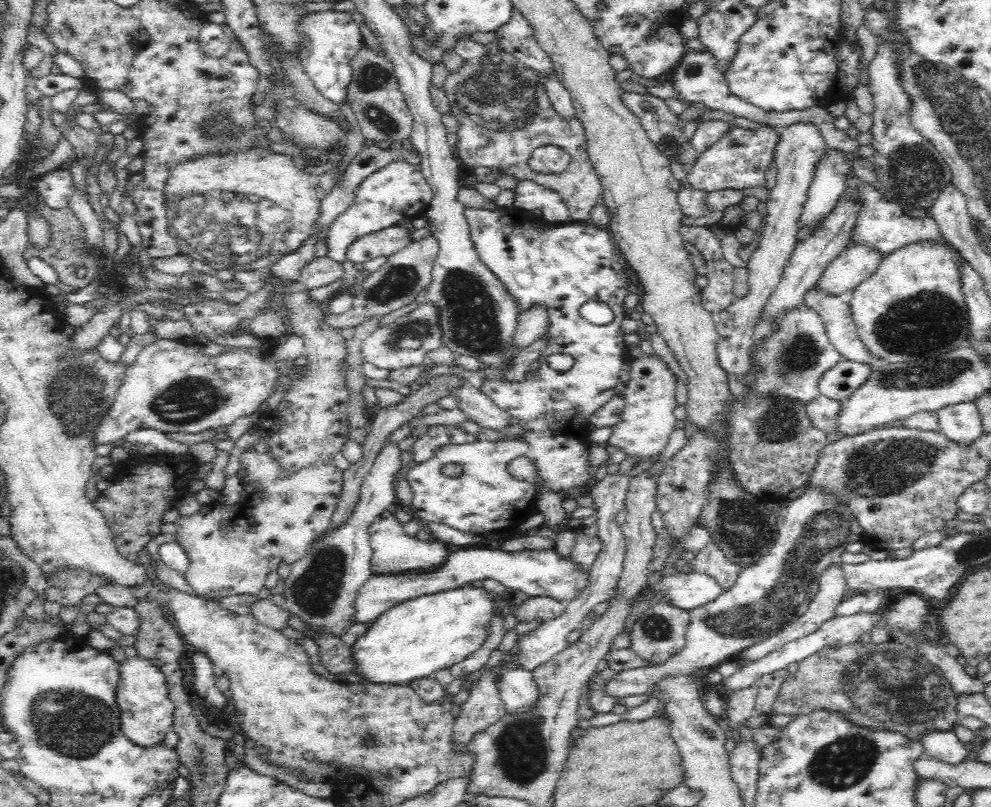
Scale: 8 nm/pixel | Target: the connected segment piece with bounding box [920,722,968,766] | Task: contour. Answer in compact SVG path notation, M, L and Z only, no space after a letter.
M956 722L954 730L950 732L931 733L920 742L924 746L924 752L936 760L945 762L952 766L958 766L960 762L966 761L966 745L959 741L956 730L962 726Z

